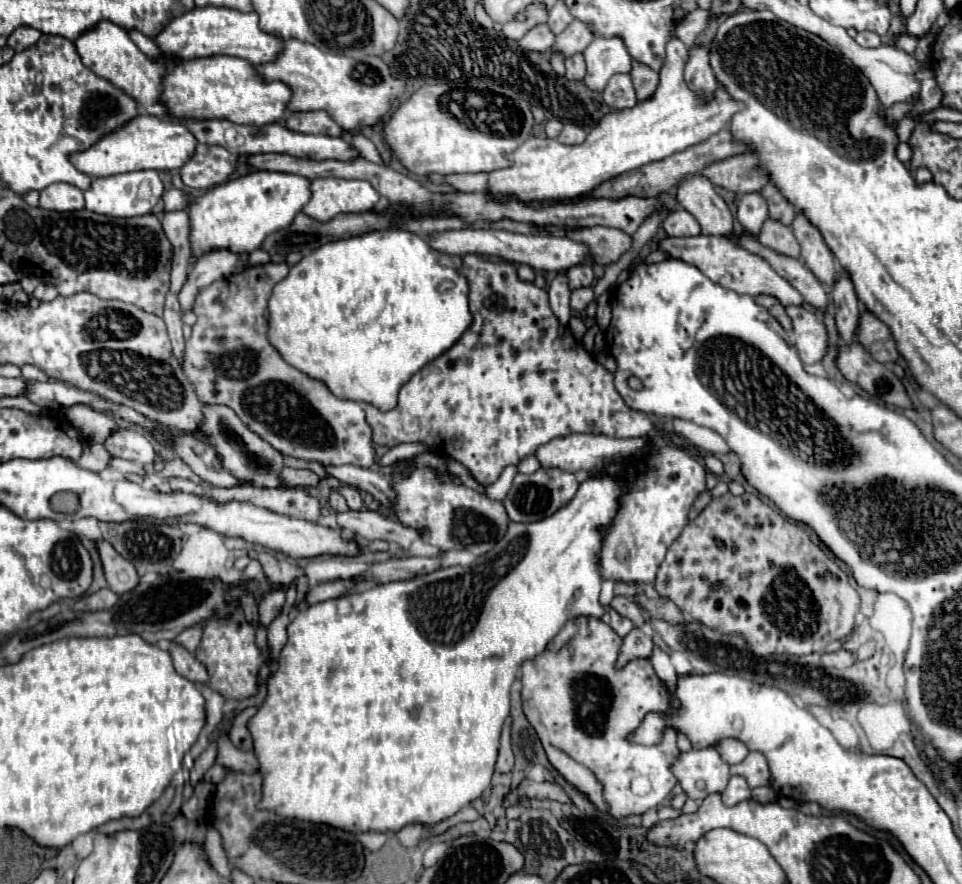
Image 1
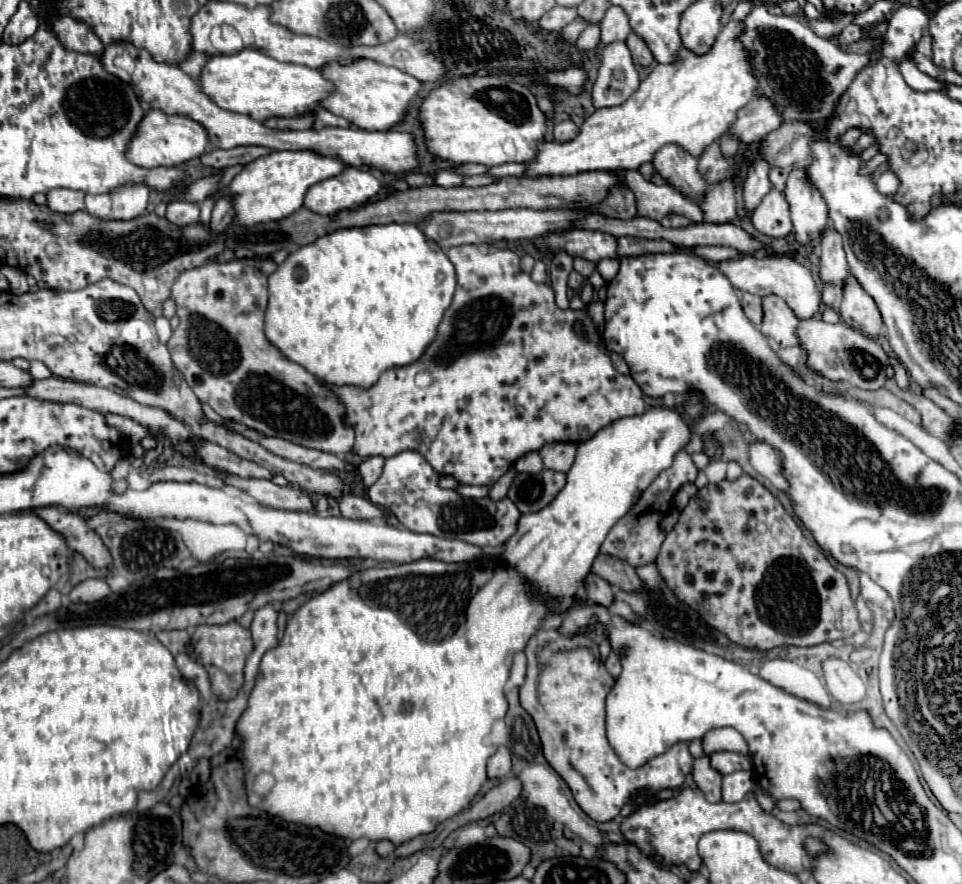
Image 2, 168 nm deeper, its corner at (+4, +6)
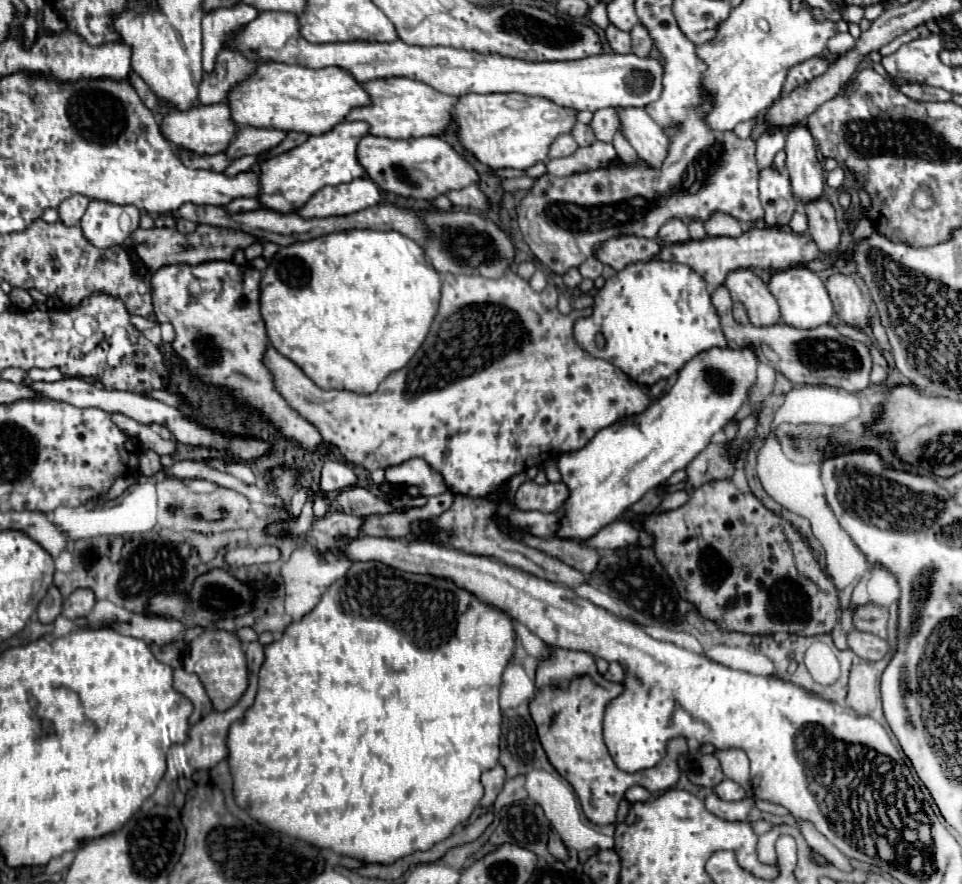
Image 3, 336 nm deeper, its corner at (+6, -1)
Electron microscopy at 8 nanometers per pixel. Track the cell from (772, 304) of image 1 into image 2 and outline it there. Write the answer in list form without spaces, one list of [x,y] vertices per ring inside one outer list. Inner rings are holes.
[[[743,294],[741,296],[741,304],[743,304],[743,310],[747,314],[747,318],[753,322],[753,324],[761,324],[763,322],[763,300],[761,296],[755,296],[755,294]]]

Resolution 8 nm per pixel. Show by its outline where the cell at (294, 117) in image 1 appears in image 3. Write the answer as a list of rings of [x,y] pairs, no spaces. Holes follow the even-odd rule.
[[[243,127],[231,145],[227,147],[227,157],[229,159],[239,159],[243,155],[257,155],[273,149],[285,139],[285,131],[277,129],[257,129],[257,127]]]

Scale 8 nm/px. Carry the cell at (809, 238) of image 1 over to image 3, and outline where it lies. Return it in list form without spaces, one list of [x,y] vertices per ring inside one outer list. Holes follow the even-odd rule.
[[[805,123],[791,125],[787,129],[787,171],[791,187],[801,203],[823,197],[823,167],[817,159],[815,139]]]

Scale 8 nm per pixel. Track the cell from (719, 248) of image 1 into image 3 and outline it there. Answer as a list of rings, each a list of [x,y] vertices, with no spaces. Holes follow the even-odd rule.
[[[791,267],[789,271],[777,271],[769,279],[769,291],[779,301],[781,317],[787,321],[787,325],[797,329],[813,329],[819,325],[825,325],[833,319],[835,309],[829,299],[829,293],[825,289],[825,283],[819,279],[817,273],[809,271],[807,267]]]

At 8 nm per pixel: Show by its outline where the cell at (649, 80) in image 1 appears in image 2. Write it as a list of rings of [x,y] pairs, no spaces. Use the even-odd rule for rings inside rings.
[[[633,32],[627,36],[627,46],[629,46],[631,56],[637,66],[649,66],[653,62],[653,56],[651,56],[651,50],[647,48],[647,44],[643,40],[639,40],[639,36],[635,36]]]

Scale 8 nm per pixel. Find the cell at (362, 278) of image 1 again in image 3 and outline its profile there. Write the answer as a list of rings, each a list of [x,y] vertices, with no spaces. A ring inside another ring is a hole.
[[[349,229],[349,231],[341,231],[333,235],[323,235],[311,241],[299,241],[287,247],[279,247],[279,251],[273,255],[267,269],[263,271],[259,287],[261,287],[261,317],[265,321],[269,343],[281,355],[291,359],[321,389],[345,389],[353,393],[373,393],[389,373],[409,363],[409,359],[417,353],[417,349],[425,341],[425,335],[429,333],[433,315],[437,313],[439,295],[441,295],[439,273],[433,271],[433,267],[425,259],[423,249],[413,239],[397,231],[371,231],[371,229]]]

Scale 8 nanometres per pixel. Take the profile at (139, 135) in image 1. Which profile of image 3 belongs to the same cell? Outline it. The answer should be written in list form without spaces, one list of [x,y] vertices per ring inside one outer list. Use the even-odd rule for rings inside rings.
[[[227,103],[197,105],[189,111],[171,111],[165,115],[161,129],[165,131],[165,137],[175,147],[189,147],[189,151],[197,151],[199,155],[215,155],[225,151],[237,133],[237,127],[231,119],[231,109]]]

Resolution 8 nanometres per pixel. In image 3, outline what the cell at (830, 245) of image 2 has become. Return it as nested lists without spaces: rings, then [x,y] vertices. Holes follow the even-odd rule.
[[[821,197],[805,203],[805,213],[809,219],[809,235],[825,253],[833,253],[839,249],[839,225],[835,219],[833,205]]]

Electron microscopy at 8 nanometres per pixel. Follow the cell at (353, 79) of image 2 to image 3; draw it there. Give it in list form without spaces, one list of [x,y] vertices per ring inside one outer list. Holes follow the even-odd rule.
[[[393,77],[393,79],[369,81],[365,83],[365,89],[369,91],[369,95],[373,95],[373,103],[369,107],[353,109],[347,121],[369,123],[371,135],[379,135],[387,139],[443,135],[453,123],[453,111],[457,105],[457,97],[445,95],[427,83],[407,79],[407,77]]]

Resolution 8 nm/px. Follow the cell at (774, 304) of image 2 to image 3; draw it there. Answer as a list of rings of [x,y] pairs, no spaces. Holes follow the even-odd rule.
[[[733,269],[725,277],[725,285],[733,301],[745,305],[749,321],[757,327],[767,327],[779,323],[779,305],[771,295],[767,283],[755,275],[751,269]]]

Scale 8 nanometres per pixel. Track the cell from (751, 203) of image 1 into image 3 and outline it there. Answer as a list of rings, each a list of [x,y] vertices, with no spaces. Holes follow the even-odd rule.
[[[767,127],[757,139],[757,165],[769,167],[777,151],[785,147],[785,131],[781,127]]]

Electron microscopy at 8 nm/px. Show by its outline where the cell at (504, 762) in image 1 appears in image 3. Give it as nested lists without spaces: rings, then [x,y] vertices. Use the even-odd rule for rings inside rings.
[[[497,765],[497,767],[489,769],[489,771],[485,771],[483,777],[481,777],[481,783],[483,783],[483,787],[485,787],[485,795],[483,795],[483,799],[481,799],[481,807],[489,807],[489,805],[493,805],[495,797],[497,797],[499,791],[503,789],[505,769],[503,769],[501,765]]]

